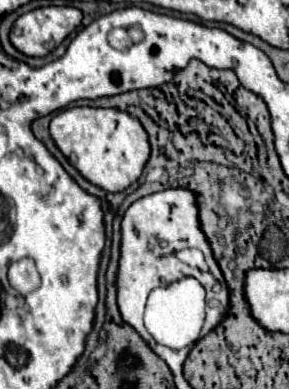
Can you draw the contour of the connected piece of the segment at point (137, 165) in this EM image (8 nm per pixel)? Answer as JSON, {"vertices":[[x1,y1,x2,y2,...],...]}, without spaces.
{"vertices":[[81,106,63,110,49,122,49,134,67,158,75,158,77,172,107,192,121,192,131,186,149,160,149,140,141,122,115,108]]}

